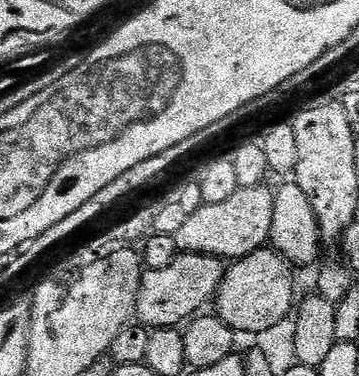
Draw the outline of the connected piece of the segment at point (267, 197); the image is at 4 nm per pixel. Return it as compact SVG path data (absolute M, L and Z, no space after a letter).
M265 184L247 189L238 188L236 195L224 199L224 203L199 204L182 224L180 231L174 233L179 253L237 259L252 255L252 251L263 248L270 240L275 194L273 188L266 188Z

